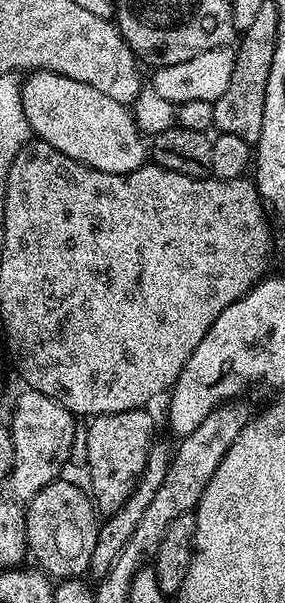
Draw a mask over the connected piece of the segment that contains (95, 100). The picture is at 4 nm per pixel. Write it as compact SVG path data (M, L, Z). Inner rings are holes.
M32 70L27 77L21 83L25 117L42 142L79 163L101 169L101 173L133 173L148 162L148 144L135 124L134 114L124 104L105 97L93 85L52 71Z

